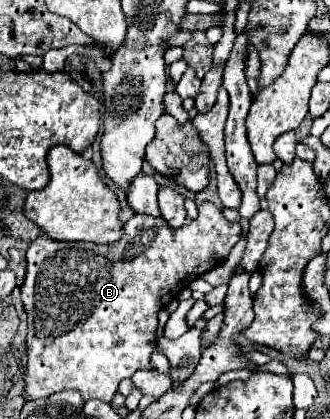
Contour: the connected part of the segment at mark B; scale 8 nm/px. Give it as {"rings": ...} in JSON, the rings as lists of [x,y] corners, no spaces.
{"rings":[[[203,201],[199,205],[199,215],[197,219],[187,219],[185,225],[181,225],[179,229],[169,229],[169,225],[165,225],[163,217],[149,217],[149,215],[141,215],[135,213],[127,223],[125,223],[125,235],[117,241],[117,243],[107,243],[107,245],[93,245],[89,241],[49,241],[49,237],[45,237],[41,233],[41,237],[37,237],[37,241],[29,243],[27,249],[27,275],[25,275],[25,283],[21,287],[21,299],[29,317],[29,333],[27,333],[27,345],[29,345],[29,353],[27,353],[27,373],[25,373],[25,395],[27,399],[43,399],[49,397],[57,391],[63,389],[77,389],[83,397],[83,401],[89,399],[99,399],[109,403],[117,391],[117,383],[123,377],[131,377],[137,369],[151,369],[149,357],[157,345],[157,313],[179,295],[181,289],[189,287],[191,281],[195,281],[197,277],[201,277],[203,273],[211,271],[213,267],[217,267],[217,263],[223,263],[229,255],[229,251],[233,249],[233,245],[239,241],[241,237],[241,225],[239,223],[229,223],[223,213],[215,207],[213,201]]]}

